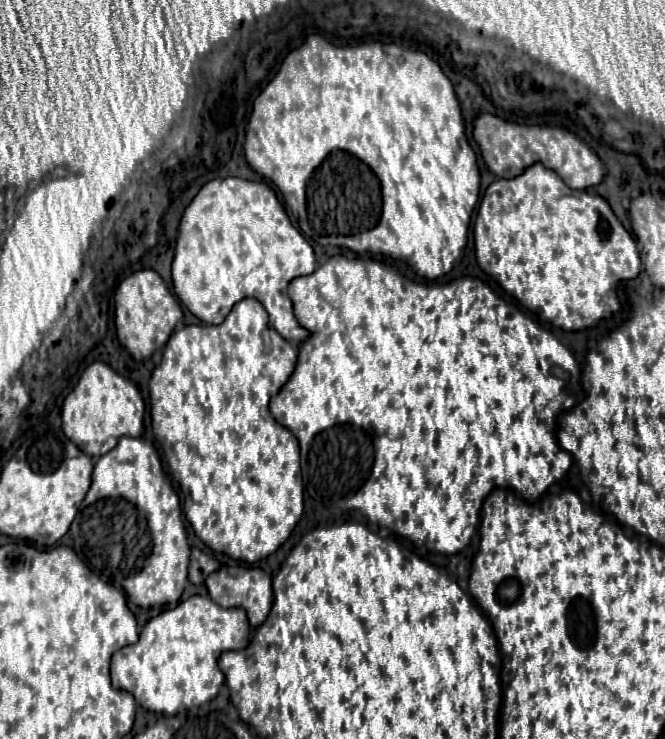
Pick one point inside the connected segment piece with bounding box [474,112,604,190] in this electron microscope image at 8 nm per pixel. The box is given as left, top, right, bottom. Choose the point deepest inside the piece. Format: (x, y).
(507, 148)

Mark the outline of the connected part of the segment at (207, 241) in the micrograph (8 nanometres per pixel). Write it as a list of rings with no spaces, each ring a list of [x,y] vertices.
[[[210,180],[182,214],[172,260],[172,284],[180,302],[206,324],[222,324],[236,302],[254,296],[266,308],[270,326],[288,342],[302,344],[310,334],[294,318],[286,288],[292,278],[314,270],[312,246],[292,226],[276,192],[266,182]]]

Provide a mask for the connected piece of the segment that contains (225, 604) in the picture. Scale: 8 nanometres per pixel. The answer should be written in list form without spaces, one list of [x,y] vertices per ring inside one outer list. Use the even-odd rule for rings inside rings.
[[[222,566],[220,570],[212,572],[204,584],[208,588],[210,598],[222,608],[234,608],[234,606],[244,608],[252,628],[258,628],[266,620],[274,602],[272,578],[258,566]]]

